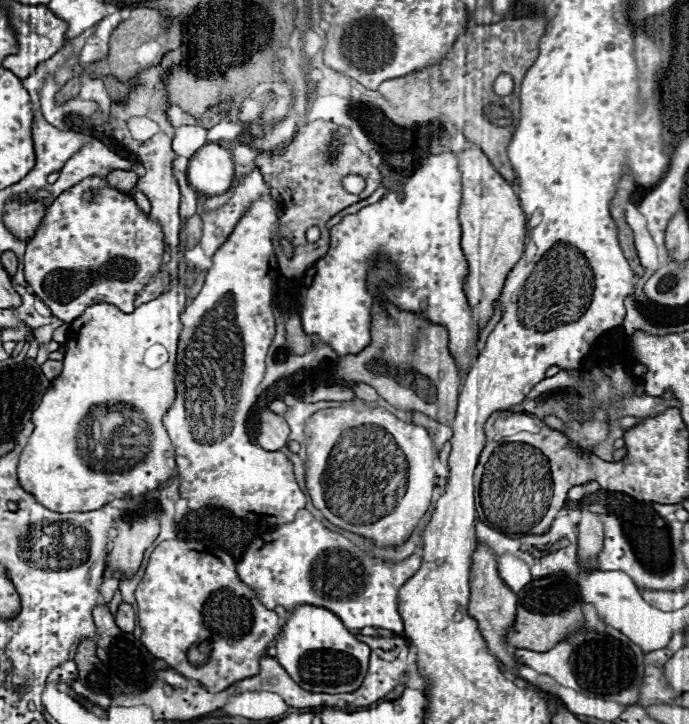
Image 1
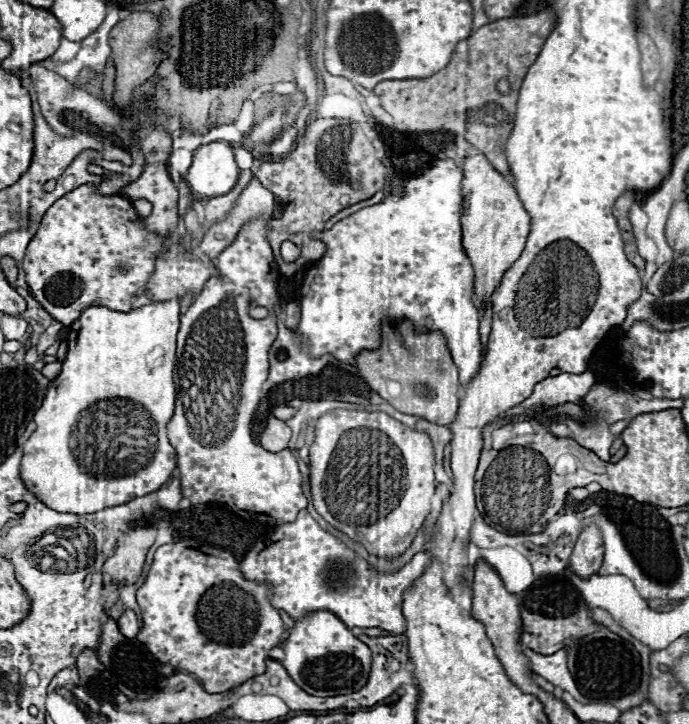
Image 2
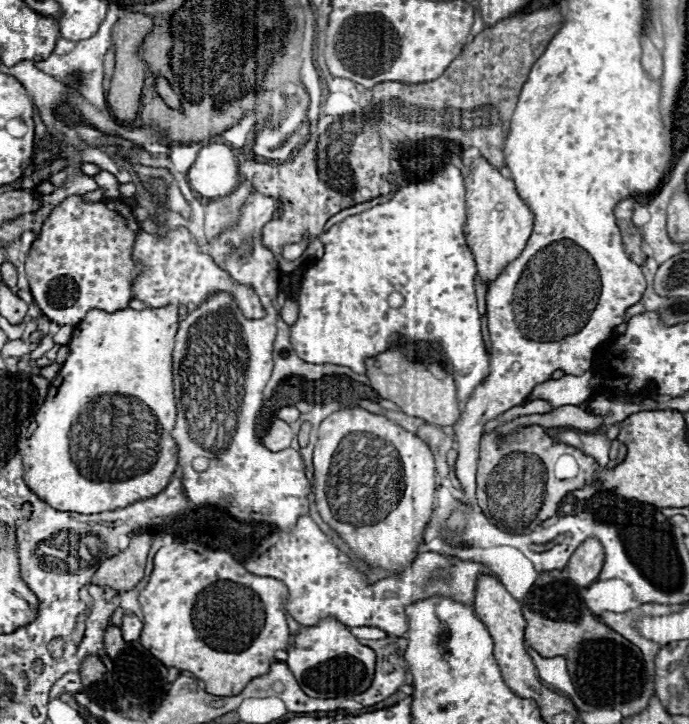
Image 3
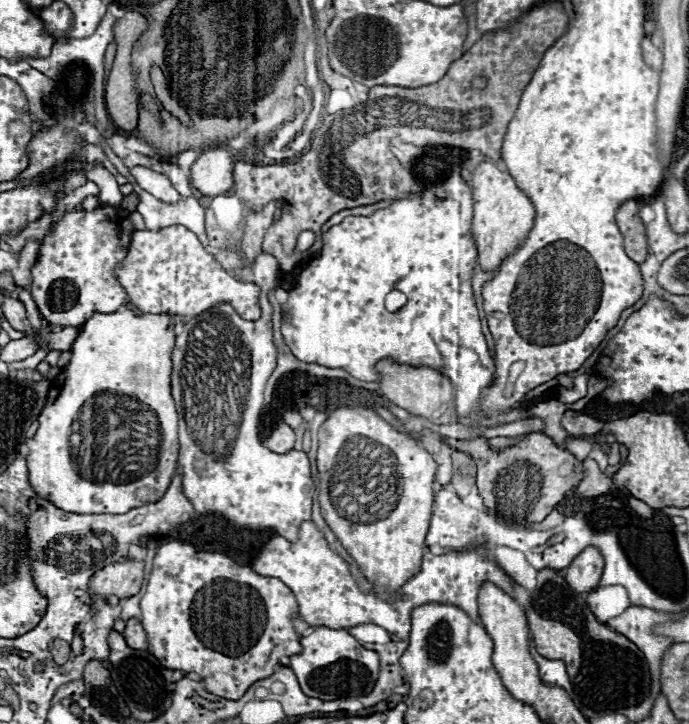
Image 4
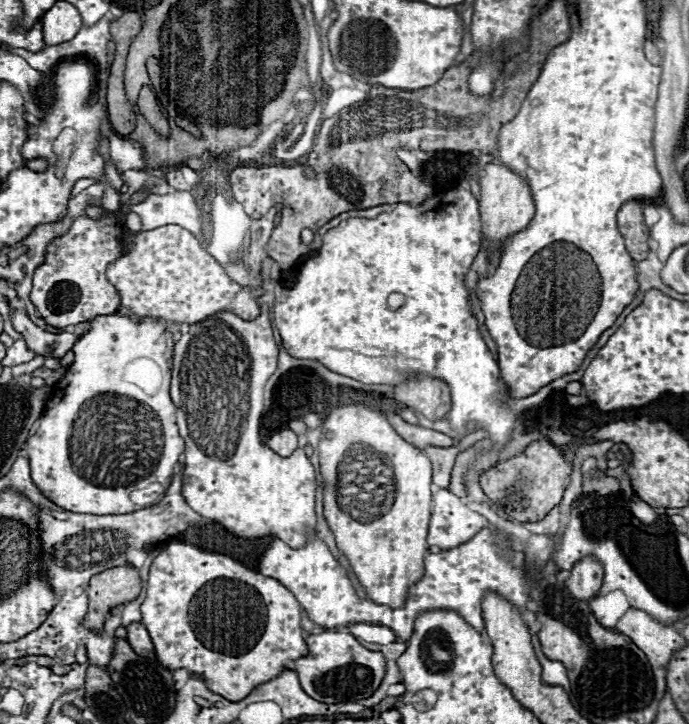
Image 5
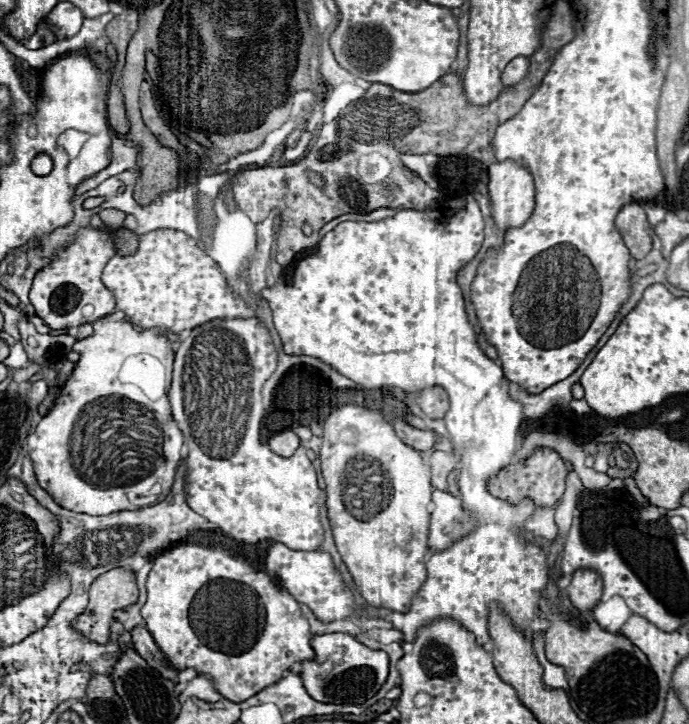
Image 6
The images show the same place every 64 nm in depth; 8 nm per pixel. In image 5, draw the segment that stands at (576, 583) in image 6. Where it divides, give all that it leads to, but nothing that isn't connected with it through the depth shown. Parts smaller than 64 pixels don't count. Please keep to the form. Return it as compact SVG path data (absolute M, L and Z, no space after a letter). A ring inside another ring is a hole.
M582 558L574 568L570 578L566 580L566 588L570 590L570 594L576 600L582 602L590 602L592 598L596 598L600 594L600 586L602 586L602 566L594 560L594 558Z

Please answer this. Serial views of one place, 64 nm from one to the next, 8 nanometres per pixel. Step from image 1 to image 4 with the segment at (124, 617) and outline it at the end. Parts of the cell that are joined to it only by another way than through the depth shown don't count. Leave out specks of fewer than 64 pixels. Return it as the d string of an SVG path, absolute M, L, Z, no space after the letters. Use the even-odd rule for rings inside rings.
M130 618L126 622L126 630L124 630L124 638L128 642L130 648L136 648L136 650L148 650L148 640L146 640L146 632L140 624L140 620L136 618Z

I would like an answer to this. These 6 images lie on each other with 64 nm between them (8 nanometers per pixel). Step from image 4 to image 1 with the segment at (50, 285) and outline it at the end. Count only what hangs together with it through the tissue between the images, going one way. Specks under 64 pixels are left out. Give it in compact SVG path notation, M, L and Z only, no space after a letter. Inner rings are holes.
M92 176L92 178L86 178L84 182L76 184L72 190L66 190L64 194L60 194L46 210L46 216L42 218L42 224L40 228L36 230L34 238L28 242L28 248L26 248L26 256L24 256L24 276L26 276L26 282L28 286L34 290L34 294L52 310L52 314L56 318L60 318L64 324L70 324L74 322L88 306L92 304L100 304L100 302L106 302L106 304L114 304L116 308L120 308L122 312L132 312L134 310L134 298L136 294L150 282L150 278L160 270L160 264L162 264L162 256L164 256L164 234L160 230L160 226L156 222L152 222L134 202L134 198L130 198L128 194L120 192L120 190L114 190L114 188L108 188L106 186L106 180L104 178L98 178L98 176ZM86 192L92 192L94 196L90 200L84 200L84 194Z

